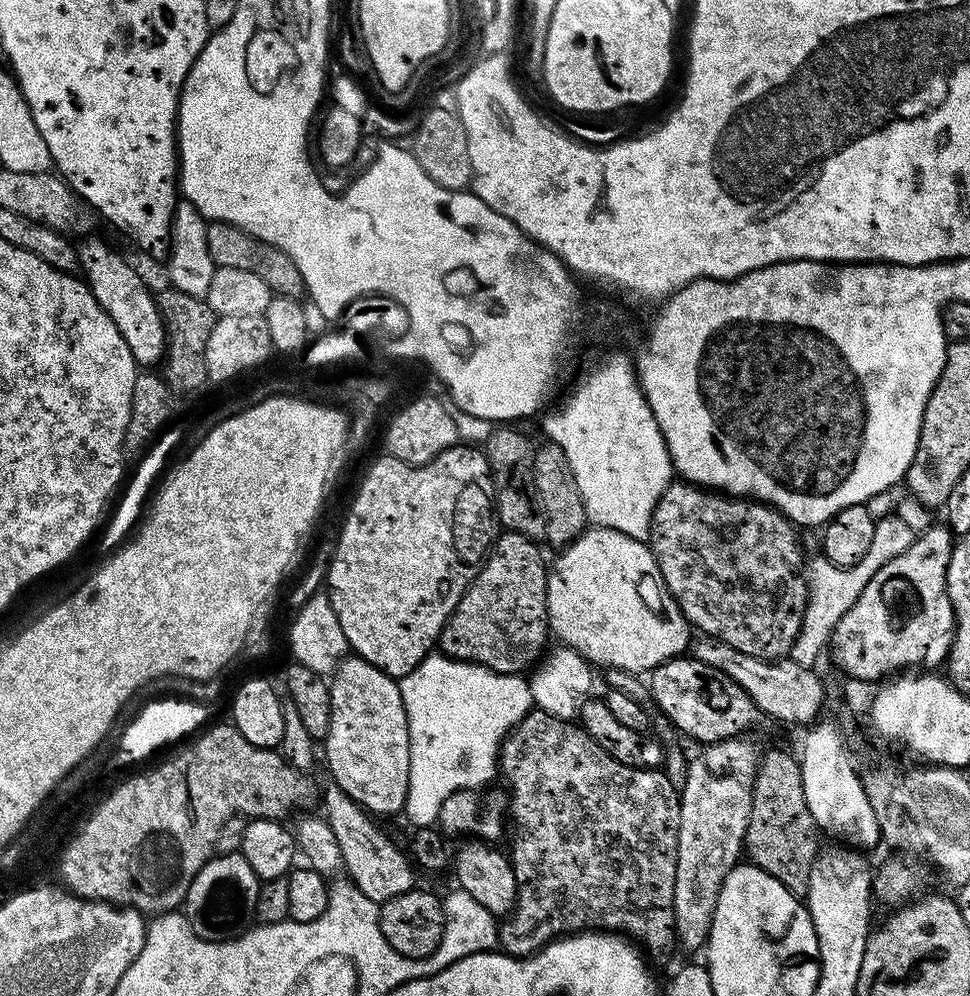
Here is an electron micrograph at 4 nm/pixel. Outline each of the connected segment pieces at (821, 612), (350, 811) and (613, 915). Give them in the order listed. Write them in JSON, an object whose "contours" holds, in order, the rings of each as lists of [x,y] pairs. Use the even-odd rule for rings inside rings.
{"contours":[[[[888,522],[877,527],[874,538],[870,542],[870,550],[866,550],[864,557],[859,562],[854,562],[854,566],[845,568],[834,566],[834,562],[830,562],[822,554],[816,554],[809,564],[807,561],[802,575],[808,584],[808,601],[800,633],[790,653],[791,660],[798,662],[798,666],[803,668],[815,669],[817,667],[816,659],[819,658],[823,648],[825,651],[829,647],[832,631],[834,626],[838,626],[842,614],[846,614],[846,610],[850,610],[850,606],[854,606],[854,602],[858,602],[858,594],[862,594],[862,590],[866,590],[866,582],[870,582],[870,578],[874,578],[874,574],[878,574],[878,570],[882,570],[882,566],[886,566],[886,562],[898,558],[898,554],[902,554],[902,550],[906,550],[909,543],[908,529],[899,522]]],[[[329,786],[322,792],[323,815],[328,825],[334,830],[334,838],[338,838],[338,847],[342,849],[344,872],[347,879],[355,884],[366,898],[381,905],[384,901],[398,894],[413,891],[412,868],[409,857],[399,852],[378,829],[375,828],[373,817],[355,804],[342,789]],[[409,864],[409,865],[408,865]],[[412,867],[412,868],[411,868]]],[[[533,710],[500,745],[498,772],[508,779],[511,823],[513,820],[524,828],[510,851],[518,882],[516,906],[499,925],[498,944],[507,955],[527,958],[557,938],[589,930],[619,934],[639,945],[649,957],[664,956],[677,947],[674,878],[680,793],[664,770],[626,766],[618,758],[610,758],[579,723]]]]}

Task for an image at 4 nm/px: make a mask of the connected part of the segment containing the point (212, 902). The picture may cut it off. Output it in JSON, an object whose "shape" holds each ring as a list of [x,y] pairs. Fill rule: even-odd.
{"shape":[[[240,851],[225,856],[213,855],[212,859],[205,862],[202,870],[198,870],[195,878],[188,883],[188,893],[182,905],[184,917],[190,922],[194,934],[198,934],[198,938],[203,940],[233,940],[240,935],[253,923],[261,883],[254,874],[254,870],[250,870],[250,862],[246,862],[246,858]]]}

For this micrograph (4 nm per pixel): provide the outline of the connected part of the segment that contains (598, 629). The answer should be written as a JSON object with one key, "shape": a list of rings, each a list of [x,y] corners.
{"shape":[[[592,526],[557,556],[548,573],[548,627],[561,645],[575,648],[593,665],[608,664],[609,669],[633,674],[651,673],[662,662],[689,651],[693,629],[664,584],[658,562],[645,541]]]}

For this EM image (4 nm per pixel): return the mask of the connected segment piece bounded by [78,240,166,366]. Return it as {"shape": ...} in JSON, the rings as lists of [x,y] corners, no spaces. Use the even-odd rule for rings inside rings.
{"shape":[[[104,240],[79,241],[78,255],[88,289],[94,294],[98,306],[106,310],[110,322],[118,326],[118,334],[126,338],[126,346],[130,346],[130,354],[134,354],[137,365],[159,365],[166,351],[164,320],[160,317],[156,297],[151,291],[148,293],[143,278],[124,261],[122,253],[115,252]]]}

